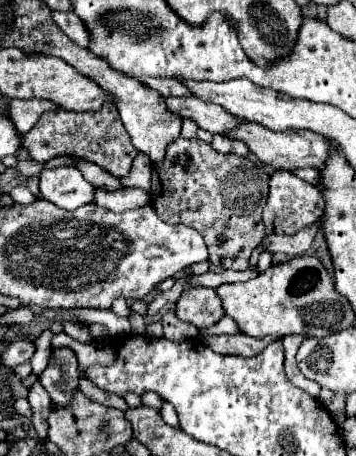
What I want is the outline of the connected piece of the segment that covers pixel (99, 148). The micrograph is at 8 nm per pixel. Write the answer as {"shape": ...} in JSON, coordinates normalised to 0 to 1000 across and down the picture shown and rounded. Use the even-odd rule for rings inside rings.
{"shape":[[[292,230],[281,243],[242,243],[242,248],[185,239],[163,239],[157,248],[124,248],[107,261],[107,270],[67,296],[62,318],[79,327],[84,344],[107,357],[129,357],[157,340],[191,336],[292,366],[320,388],[360,384],[371,349],[388,336],[365,314],[365,296],[348,283],[320,230]]]}

